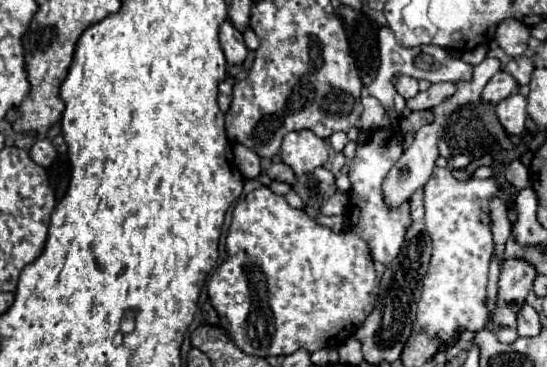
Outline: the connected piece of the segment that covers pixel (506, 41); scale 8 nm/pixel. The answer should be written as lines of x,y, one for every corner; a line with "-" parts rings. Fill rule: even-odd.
506,18
494,36
494,42
508,54
508,56
522,56
524,50
528,48
528,38
530,32
528,28
516,20
516,18

